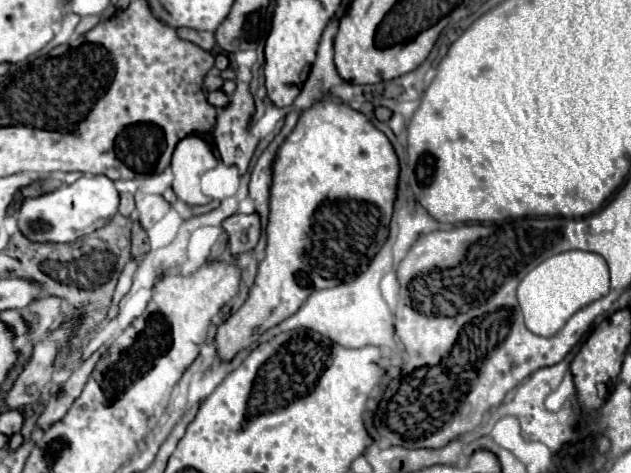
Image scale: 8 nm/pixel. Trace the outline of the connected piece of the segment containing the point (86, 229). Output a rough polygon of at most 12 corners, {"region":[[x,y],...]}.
{"region":[[106,176],[26,198],[30,242],[74,242],[118,212]]}

